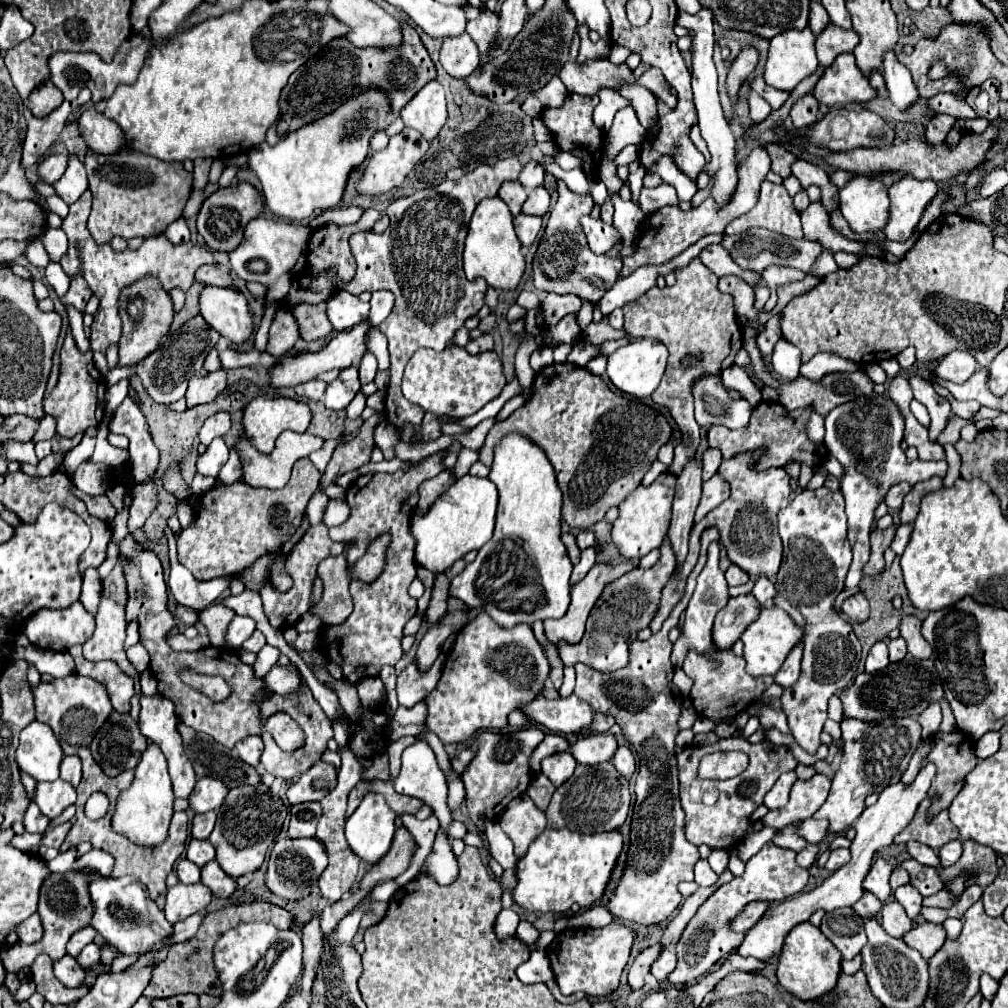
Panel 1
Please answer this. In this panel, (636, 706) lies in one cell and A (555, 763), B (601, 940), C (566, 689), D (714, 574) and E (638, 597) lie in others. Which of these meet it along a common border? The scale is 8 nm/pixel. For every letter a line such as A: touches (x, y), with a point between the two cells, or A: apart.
A: apart
B: touches (625, 920)
C: touches (575, 679)
D: touches (691, 594)
E: touches (612, 671)

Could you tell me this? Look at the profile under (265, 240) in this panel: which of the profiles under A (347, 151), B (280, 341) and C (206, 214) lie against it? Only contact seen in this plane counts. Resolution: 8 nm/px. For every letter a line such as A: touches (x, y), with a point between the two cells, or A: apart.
A: touches (285, 221)
B: touches (270, 326)
C: touches (244, 231)

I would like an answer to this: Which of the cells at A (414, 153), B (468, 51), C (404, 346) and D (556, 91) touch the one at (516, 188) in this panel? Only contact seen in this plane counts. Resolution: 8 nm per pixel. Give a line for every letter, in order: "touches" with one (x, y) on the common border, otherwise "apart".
A: apart
B: apart
C: touches (505, 182)
D: apart

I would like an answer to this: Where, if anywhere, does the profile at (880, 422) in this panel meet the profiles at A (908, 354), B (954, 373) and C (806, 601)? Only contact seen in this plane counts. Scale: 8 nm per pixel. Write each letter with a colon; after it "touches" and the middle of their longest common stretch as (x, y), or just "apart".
A: apart
B: apart
C: touches (847, 537)

